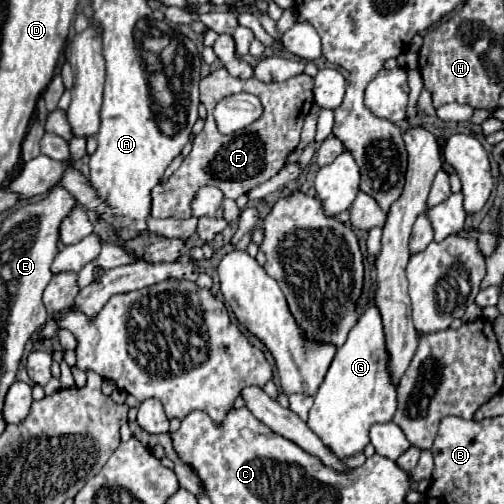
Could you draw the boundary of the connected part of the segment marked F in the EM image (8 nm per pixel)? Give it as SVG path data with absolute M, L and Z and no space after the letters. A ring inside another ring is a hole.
M217 68L201 80L201 104L207 108L205 128L193 140L193 150L187 158L183 158L177 172L165 184L155 186L151 206L151 216L155 218L189 218L189 204L195 192L205 184L217 186L225 194L225 198L237 200L241 194L247 194L255 186L273 178L285 166L287 156L299 144L299 122L305 114L309 114L313 106L313 78L307 74L299 74L281 84L265 84L257 78L235 80L225 68ZM237 92L255 94L263 104L263 116L255 124L245 128L239 136L223 136L215 128L213 108L221 98Z

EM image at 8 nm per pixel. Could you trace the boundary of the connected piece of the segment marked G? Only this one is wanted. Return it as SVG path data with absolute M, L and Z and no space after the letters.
M371 228L367 236L367 260L371 264L369 302L363 314L357 318L355 326L349 330L345 344L337 350L323 384L315 394L315 404L309 410L309 420L307 420L307 426L339 458L363 452L363 448L369 444L367 432L371 424L389 422L391 416L395 414L395 404L397 404L397 392L387 372L387 348L385 348L381 314L375 304L375 292L377 292L375 260L379 252L381 252L381 228Z

